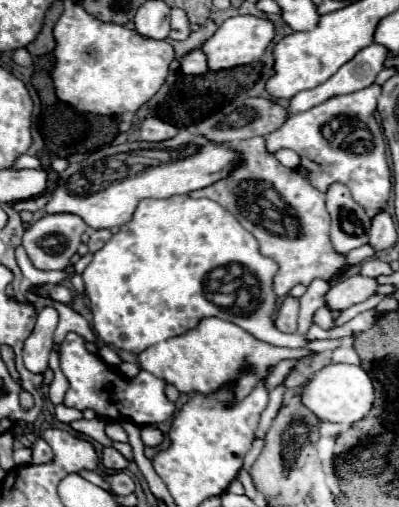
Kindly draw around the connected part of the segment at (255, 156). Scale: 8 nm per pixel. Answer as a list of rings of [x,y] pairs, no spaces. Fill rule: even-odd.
[[[263,137],[233,141],[229,149],[237,153],[237,161],[243,161],[243,165],[235,165],[225,179],[207,189],[189,193],[189,197],[213,199],[237,217],[237,221],[257,239],[261,255],[279,265],[273,277],[273,291],[275,295],[285,297],[297,283],[309,285],[317,277],[329,281],[343,265],[345,257],[337,255],[329,241],[331,217],[325,207],[325,195],[299,175],[299,171],[283,167],[271,153],[267,153],[263,141]]]

